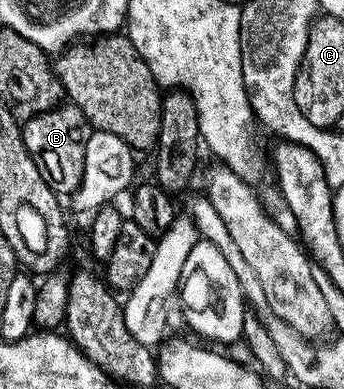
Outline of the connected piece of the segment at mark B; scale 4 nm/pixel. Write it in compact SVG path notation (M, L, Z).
M71 105L51 107L46 113L38 113L33 119L27 120L22 130L26 149L30 157L36 159L38 173L44 175L44 180L51 185L57 195L71 196L84 180L84 166L86 165L84 143L90 134L88 119L82 113L82 109Z

